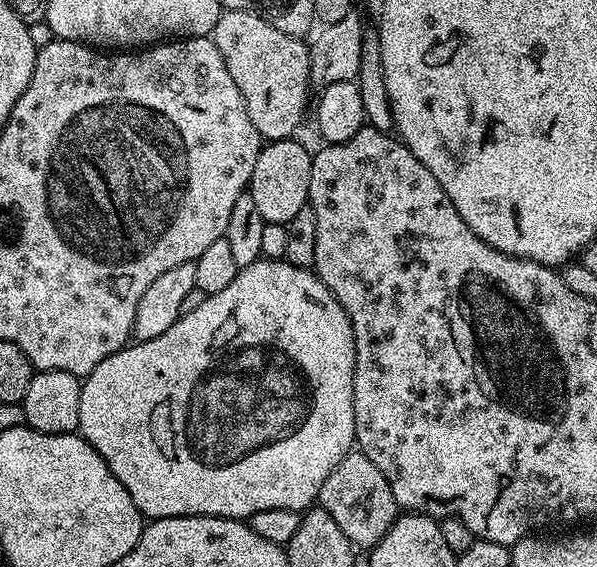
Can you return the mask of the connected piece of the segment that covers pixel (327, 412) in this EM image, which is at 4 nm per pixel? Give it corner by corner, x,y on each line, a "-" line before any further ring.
262,258
251,262
251,266
238,268
231,286
219,290
219,294
207,296
192,314
181,314
181,317
164,334
159,334
159,338
130,343
128,346
120,348
115,354
103,358
103,362
99,362
99,366
95,366
95,370
91,370
91,374
81,380
77,426
80,436
101,455
103,462
107,462
111,474
115,474
115,478
119,478
119,482
123,482
127,494
131,494
131,502
135,502
135,506
141,512
142,517
158,520
168,516
226,516
232,520
245,520
250,516
259,514
259,510
295,510
304,513
320,497
323,482
327,482
327,474
331,474
331,470
335,470
335,466
339,466
339,462
343,462
343,458
348,452
354,451
357,439
355,434
355,406
353,405
354,370
355,338
351,330
351,322
347,318
343,306
335,298
335,294
331,294
331,290
327,290
327,286
317,277
316,271
289,264
285,259
267,260

